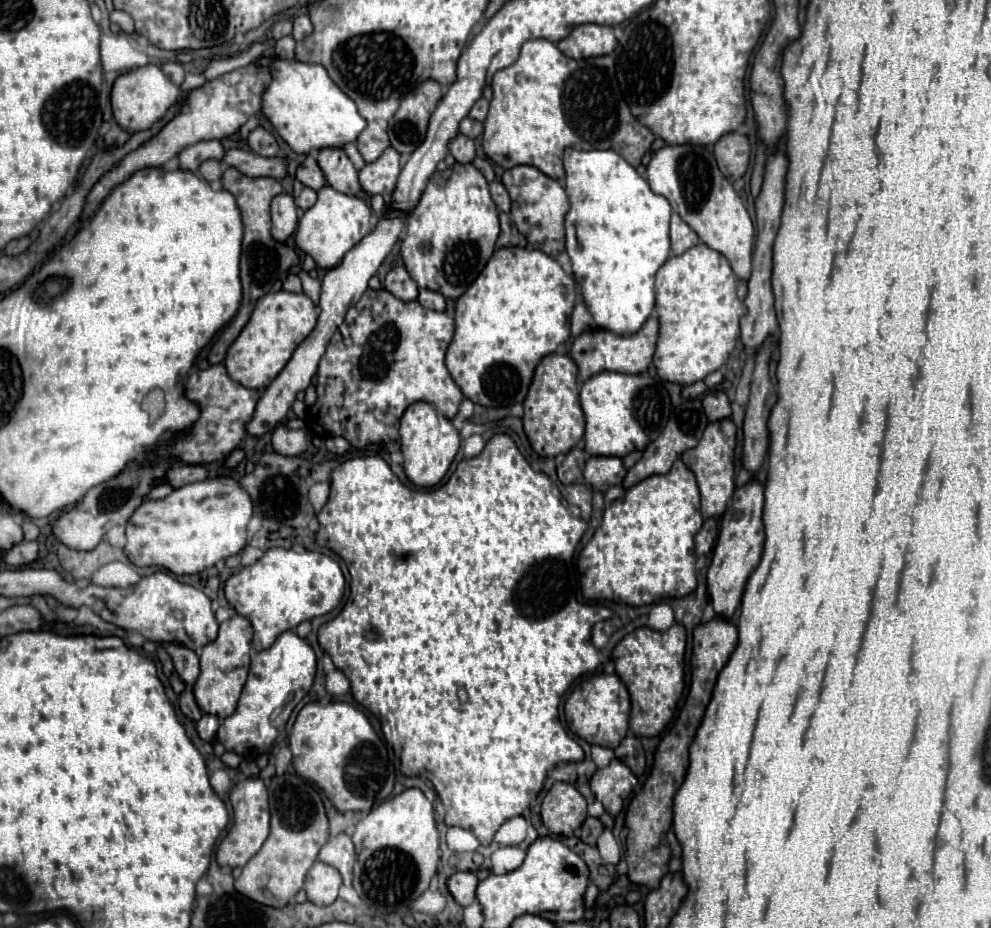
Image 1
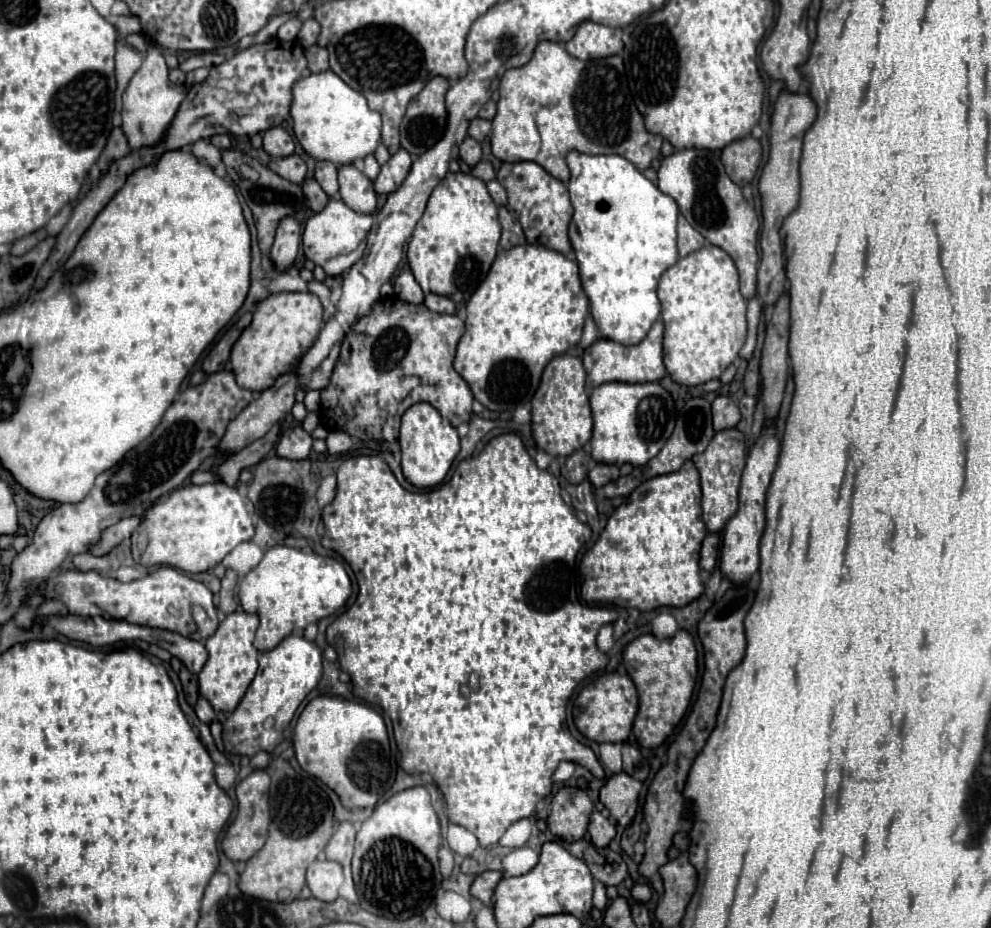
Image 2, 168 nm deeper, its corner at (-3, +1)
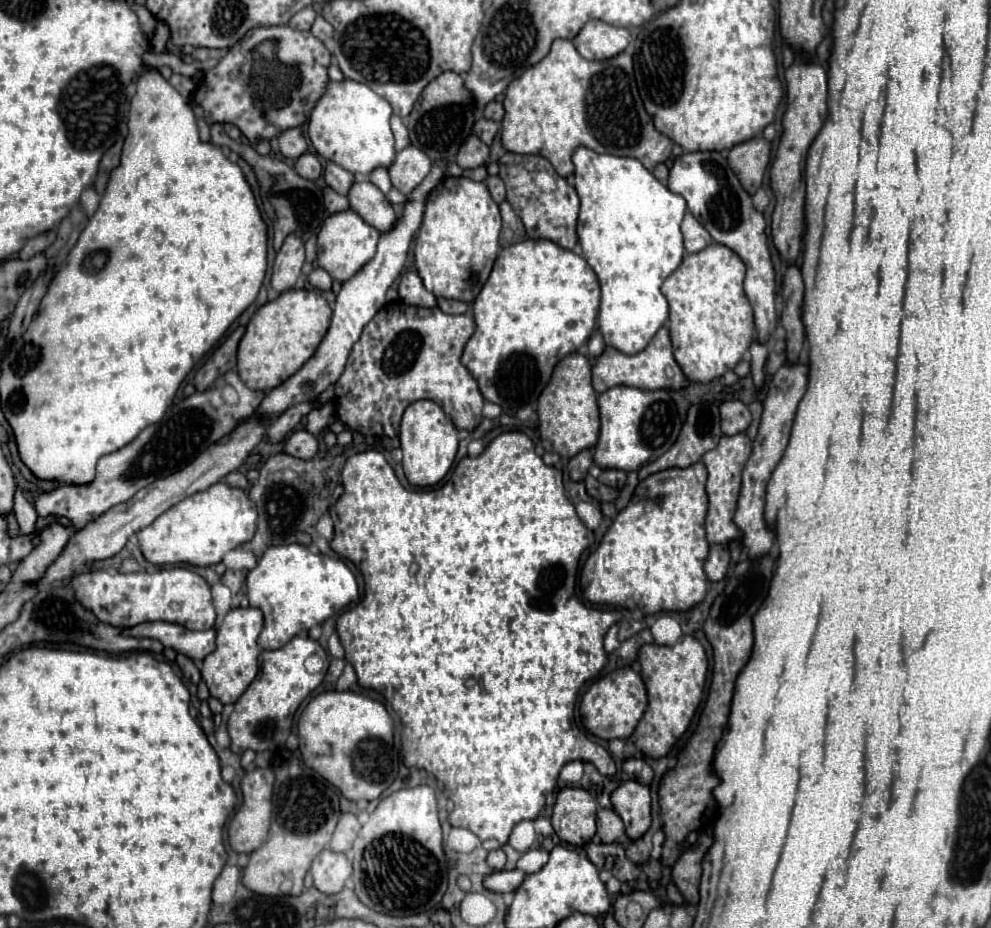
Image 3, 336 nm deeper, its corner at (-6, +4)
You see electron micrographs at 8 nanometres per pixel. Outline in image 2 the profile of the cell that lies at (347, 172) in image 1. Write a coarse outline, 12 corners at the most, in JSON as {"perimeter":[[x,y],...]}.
{"perimeter":[[354,163],[338,167],[340,197],[348,207],[376,209],[372,181]]}

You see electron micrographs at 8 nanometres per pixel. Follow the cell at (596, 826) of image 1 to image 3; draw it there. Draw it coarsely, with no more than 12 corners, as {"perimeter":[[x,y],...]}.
{"perimeter":[[611,808],[597,810],[597,836],[611,844],[623,836],[623,820]]}

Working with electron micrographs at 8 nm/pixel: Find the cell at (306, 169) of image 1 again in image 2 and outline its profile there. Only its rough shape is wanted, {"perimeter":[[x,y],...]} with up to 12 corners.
{"perimeter":[[316,161],[314,179],[326,195],[338,193],[336,165]]}

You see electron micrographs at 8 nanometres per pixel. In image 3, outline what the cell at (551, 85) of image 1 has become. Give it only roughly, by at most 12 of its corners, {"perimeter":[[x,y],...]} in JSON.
{"perimeter":[[555,40],[509,84],[503,146],[573,176],[579,146],[649,170],[671,140],[627,52]]}

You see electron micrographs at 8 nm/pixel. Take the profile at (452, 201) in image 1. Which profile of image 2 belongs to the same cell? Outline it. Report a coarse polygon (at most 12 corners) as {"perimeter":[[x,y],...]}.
{"perimeter":[[448,173],[408,243],[424,293],[468,301],[496,257],[498,207]]}

